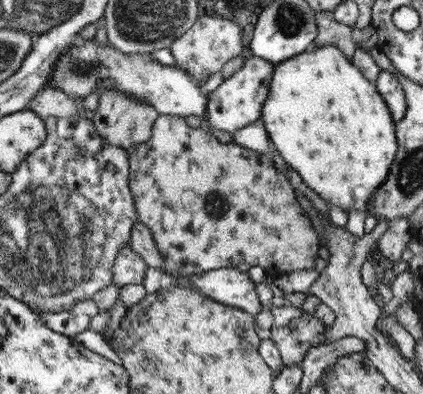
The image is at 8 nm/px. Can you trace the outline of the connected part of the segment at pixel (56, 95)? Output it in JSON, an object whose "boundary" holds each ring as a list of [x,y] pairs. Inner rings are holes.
{"boundary":[[[45,86],[41,88],[31,100],[29,107],[33,109],[36,115],[44,120],[51,117],[55,119],[64,119],[77,115],[80,111],[79,103],[67,95],[57,86]]]}

